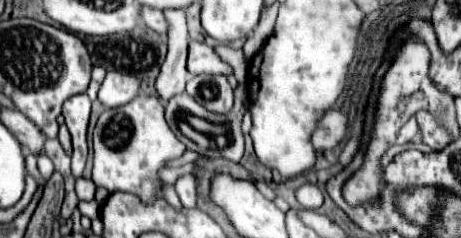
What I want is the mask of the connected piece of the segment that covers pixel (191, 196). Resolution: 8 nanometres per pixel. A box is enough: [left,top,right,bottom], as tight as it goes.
[175,175,197,207]

